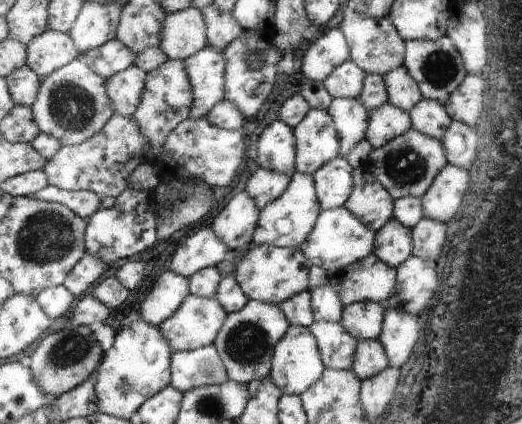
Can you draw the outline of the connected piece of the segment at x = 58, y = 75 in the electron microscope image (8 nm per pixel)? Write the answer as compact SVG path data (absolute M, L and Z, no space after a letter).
M81 57L58 69L43 81L40 95L32 108L41 131L58 137L64 146L78 146L93 139L116 115L115 105L108 92L108 79L98 74Z

